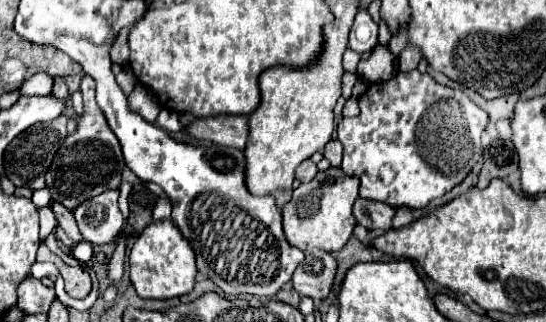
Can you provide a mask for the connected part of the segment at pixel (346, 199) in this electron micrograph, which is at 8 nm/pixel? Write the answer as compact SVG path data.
M329 167L319 171L309 183L301 183L293 191L293 199L283 207L283 231L287 241L301 249L323 249L339 251L347 245L353 227L353 203L359 197L359 179L341 171L341 167Z

